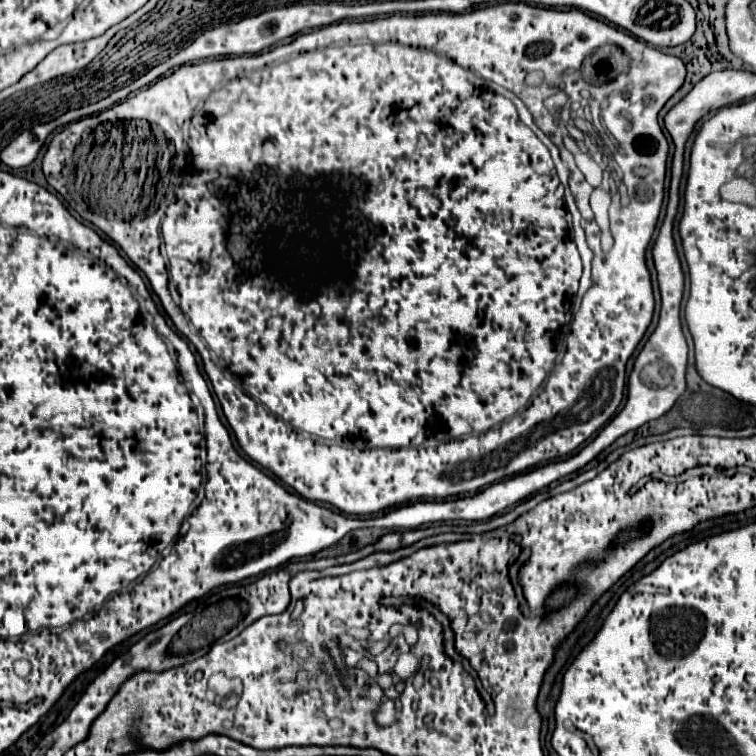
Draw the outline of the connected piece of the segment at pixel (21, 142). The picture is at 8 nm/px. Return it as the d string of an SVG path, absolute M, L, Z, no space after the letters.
M43 123L35 125L29 131L23 131L15 141L11 141L3 151L1 151L1 161L13 169L27 167L35 161L39 155L47 135L53 131L53 123Z

